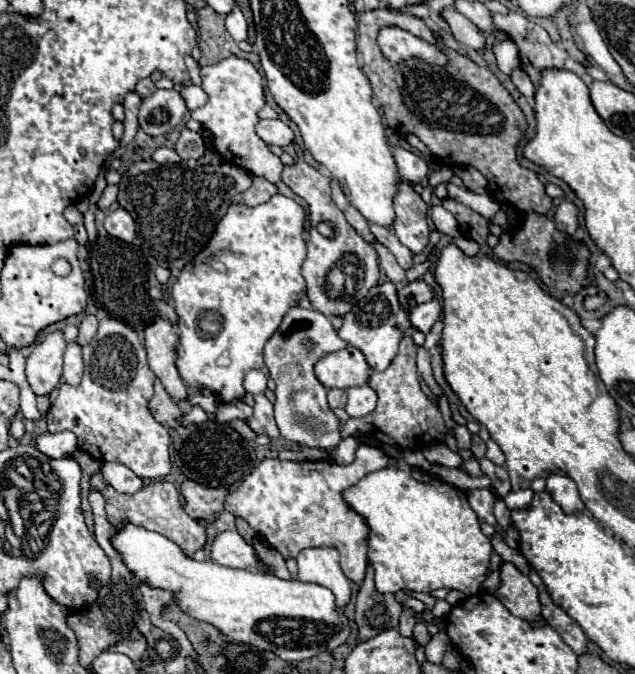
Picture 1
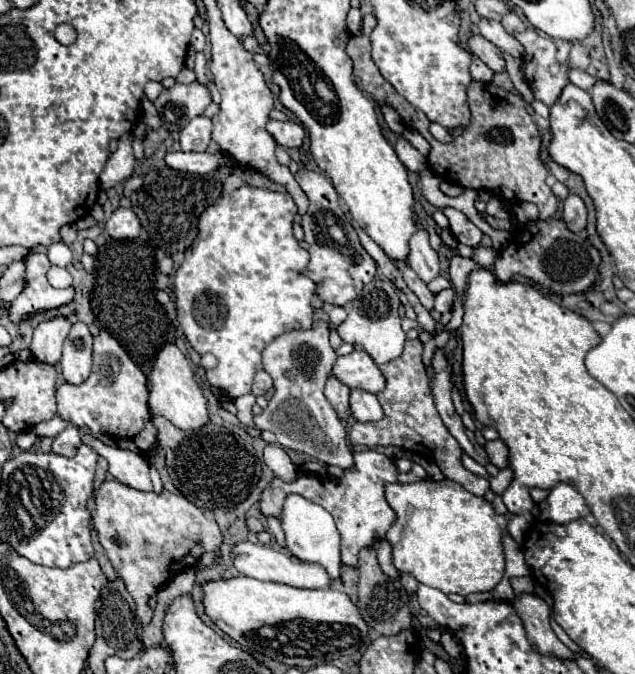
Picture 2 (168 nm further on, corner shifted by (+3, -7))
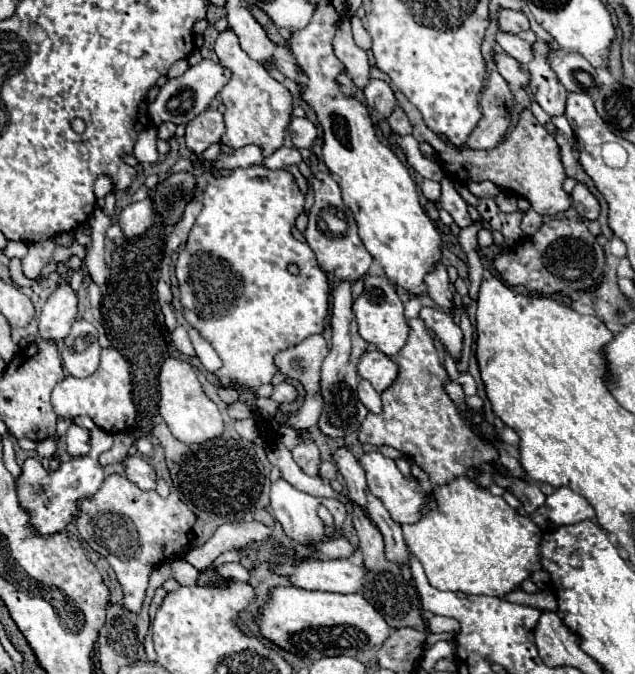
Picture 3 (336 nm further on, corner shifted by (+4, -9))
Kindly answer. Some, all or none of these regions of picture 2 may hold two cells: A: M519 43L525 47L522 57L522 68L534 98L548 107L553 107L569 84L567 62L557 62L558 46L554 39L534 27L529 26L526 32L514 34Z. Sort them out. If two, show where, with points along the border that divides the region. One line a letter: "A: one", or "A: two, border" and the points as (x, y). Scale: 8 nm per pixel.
A: one

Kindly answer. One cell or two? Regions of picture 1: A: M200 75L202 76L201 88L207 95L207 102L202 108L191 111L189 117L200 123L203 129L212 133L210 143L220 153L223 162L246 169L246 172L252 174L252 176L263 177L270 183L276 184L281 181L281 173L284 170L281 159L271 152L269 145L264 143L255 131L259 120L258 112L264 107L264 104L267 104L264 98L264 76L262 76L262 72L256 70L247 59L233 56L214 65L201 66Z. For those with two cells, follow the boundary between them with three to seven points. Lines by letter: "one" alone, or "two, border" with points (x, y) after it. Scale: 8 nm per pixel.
A: one

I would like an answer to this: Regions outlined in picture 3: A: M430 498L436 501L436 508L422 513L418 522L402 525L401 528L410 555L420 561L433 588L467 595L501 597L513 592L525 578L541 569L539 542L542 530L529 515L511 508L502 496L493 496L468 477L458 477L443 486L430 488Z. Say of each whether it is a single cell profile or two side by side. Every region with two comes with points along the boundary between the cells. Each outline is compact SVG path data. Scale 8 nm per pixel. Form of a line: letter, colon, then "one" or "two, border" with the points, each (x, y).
A: one

